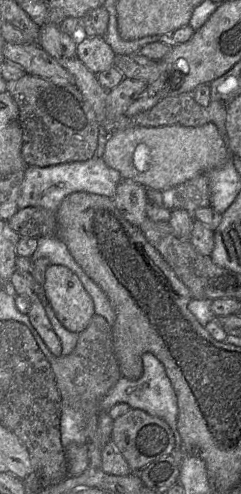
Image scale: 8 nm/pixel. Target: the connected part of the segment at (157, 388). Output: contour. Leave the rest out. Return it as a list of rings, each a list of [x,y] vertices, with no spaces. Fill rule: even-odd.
[[[144,353],[142,356],[143,373],[137,380],[130,380],[121,377],[110,391],[100,400],[99,412],[107,413],[113,406],[118,403],[126,403],[131,409],[140,409],[149,415],[158,417],[164,420],[171,428],[175,447],[171,456],[176,461],[176,465],[181,469],[184,453],[182,451],[182,441],[177,430],[178,406],[175,391],[166,374],[162,363],[151,353]]]

